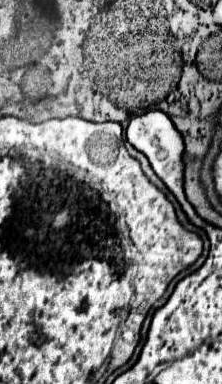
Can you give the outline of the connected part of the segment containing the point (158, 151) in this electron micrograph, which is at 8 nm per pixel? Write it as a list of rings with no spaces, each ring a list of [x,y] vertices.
[[[159,109],[145,111],[145,113],[141,113],[141,115],[137,115],[129,121],[129,127],[127,127],[125,135],[127,135],[127,141],[135,149],[143,151],[149,157],[153,171],[165,183],[165,187],[177,197],[183,211],[189,211],[189,213],[195,211],[193,205],[187,201],[185,191],[183,191],[183,181],[185,181],[185,143],[183,143],[183,135],[177,131],[177,127],[169,119],[169,115],[159,111]]]

